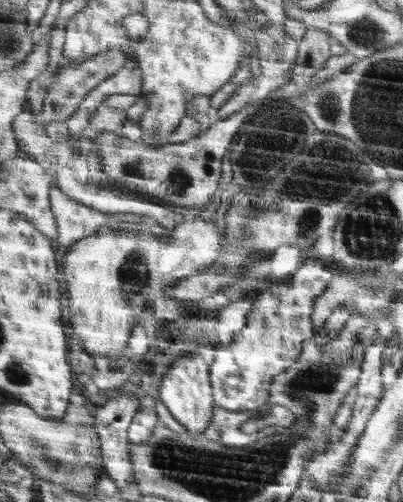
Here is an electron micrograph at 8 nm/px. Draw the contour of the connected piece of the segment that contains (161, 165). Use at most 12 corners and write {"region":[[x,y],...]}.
{"region":[[258,104],[176,144],[97,132],[106,186],[208,204]]}

